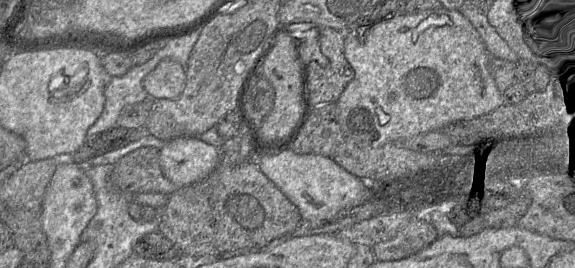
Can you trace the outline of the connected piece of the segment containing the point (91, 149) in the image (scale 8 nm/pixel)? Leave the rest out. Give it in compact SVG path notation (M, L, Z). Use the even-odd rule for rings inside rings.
M117 126L111 130L86 137L83 144L73 152L73 161L83 166L97 166L90 165L93 158L124 147L148 135L150 134L146 126L135 129Z

